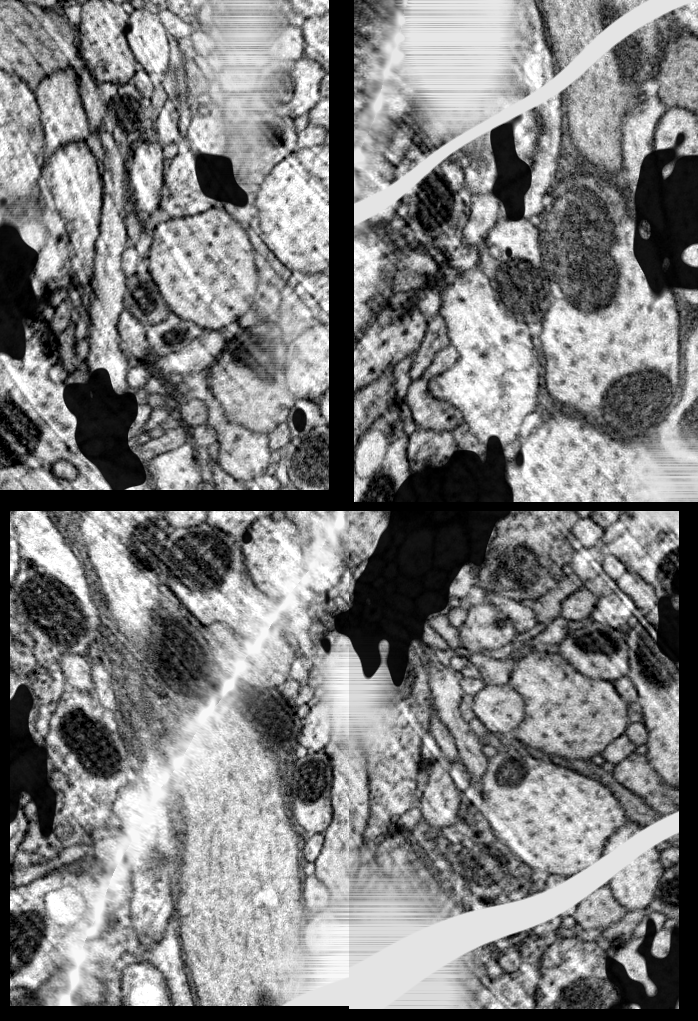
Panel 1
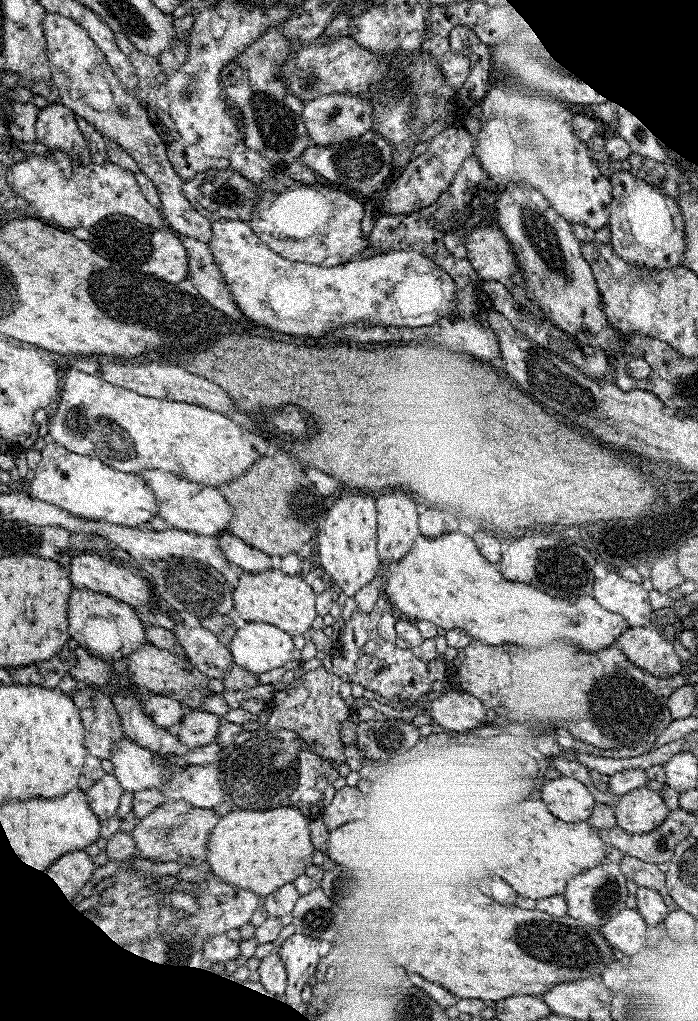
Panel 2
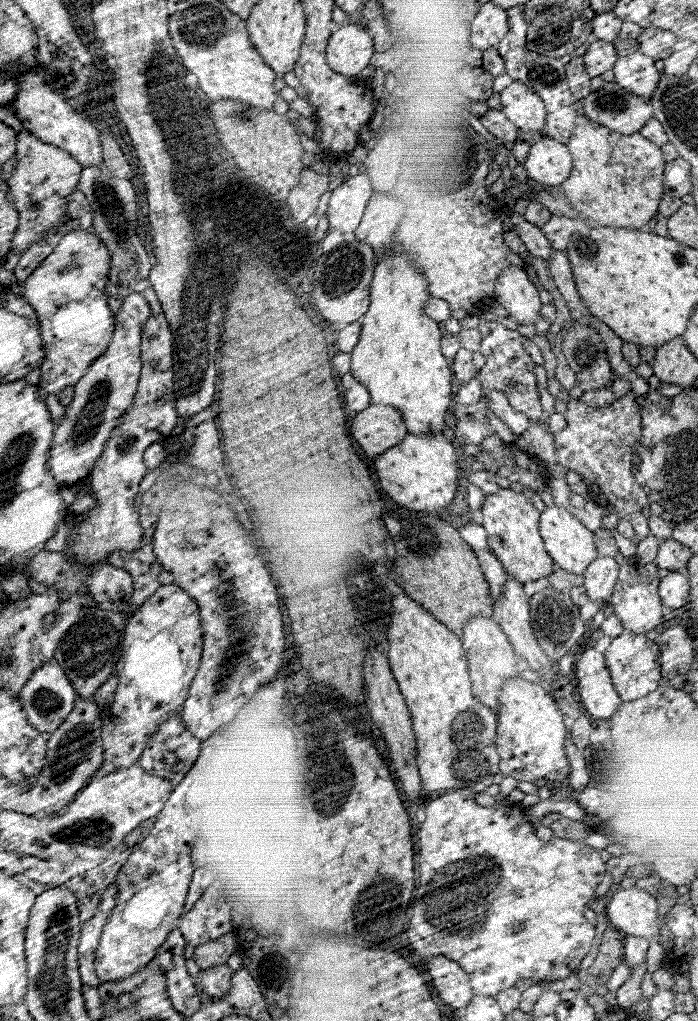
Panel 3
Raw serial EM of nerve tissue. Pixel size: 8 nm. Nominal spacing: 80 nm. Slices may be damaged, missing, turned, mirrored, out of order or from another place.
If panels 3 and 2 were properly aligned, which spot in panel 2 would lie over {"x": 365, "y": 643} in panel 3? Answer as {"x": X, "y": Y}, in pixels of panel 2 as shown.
{"x": 221, "y": 393}

